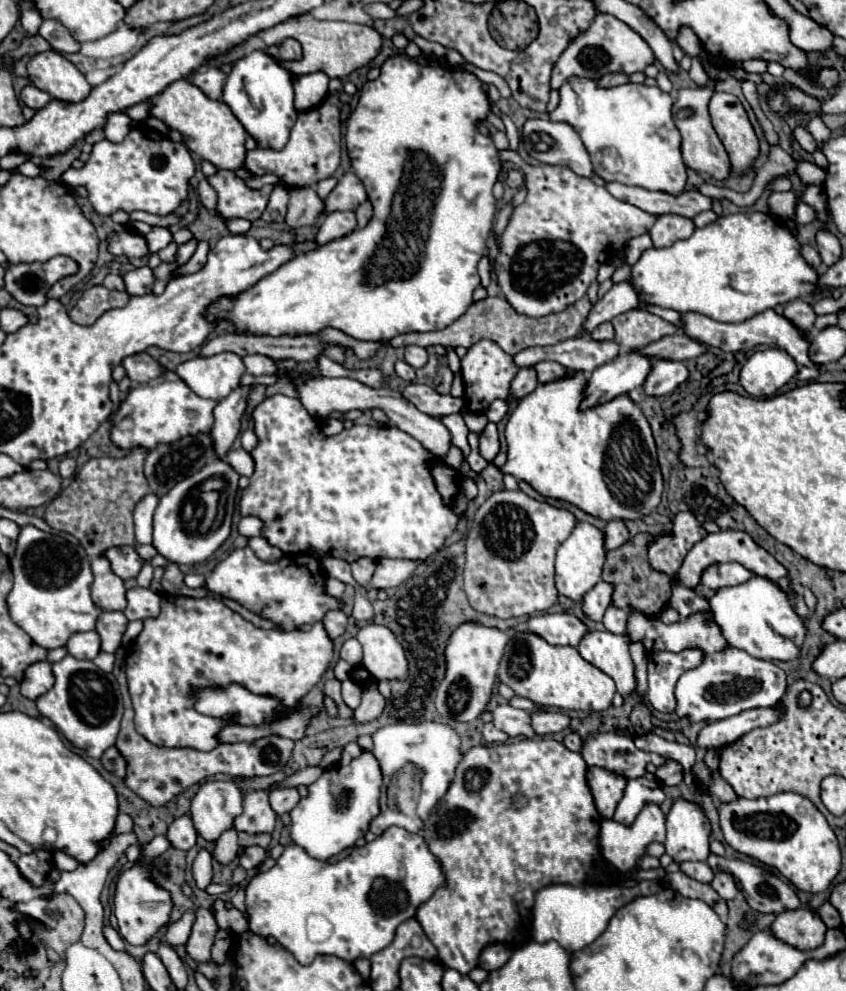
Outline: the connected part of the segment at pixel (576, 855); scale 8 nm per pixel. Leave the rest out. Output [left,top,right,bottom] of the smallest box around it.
[417,736,665,974]

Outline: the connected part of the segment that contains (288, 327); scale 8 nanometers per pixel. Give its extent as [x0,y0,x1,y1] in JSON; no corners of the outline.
[205,56,501,342]

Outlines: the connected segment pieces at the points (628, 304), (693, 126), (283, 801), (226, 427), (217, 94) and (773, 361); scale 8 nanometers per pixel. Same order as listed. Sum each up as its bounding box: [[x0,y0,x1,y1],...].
[[585,280,643,332],[673,88,731,180],[269,788,301,816],[211,386,253,458],[191,68,227,100],[741,350,797,398]]

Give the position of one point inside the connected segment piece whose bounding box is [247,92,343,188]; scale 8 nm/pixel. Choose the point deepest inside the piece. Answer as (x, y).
(313, 152)

